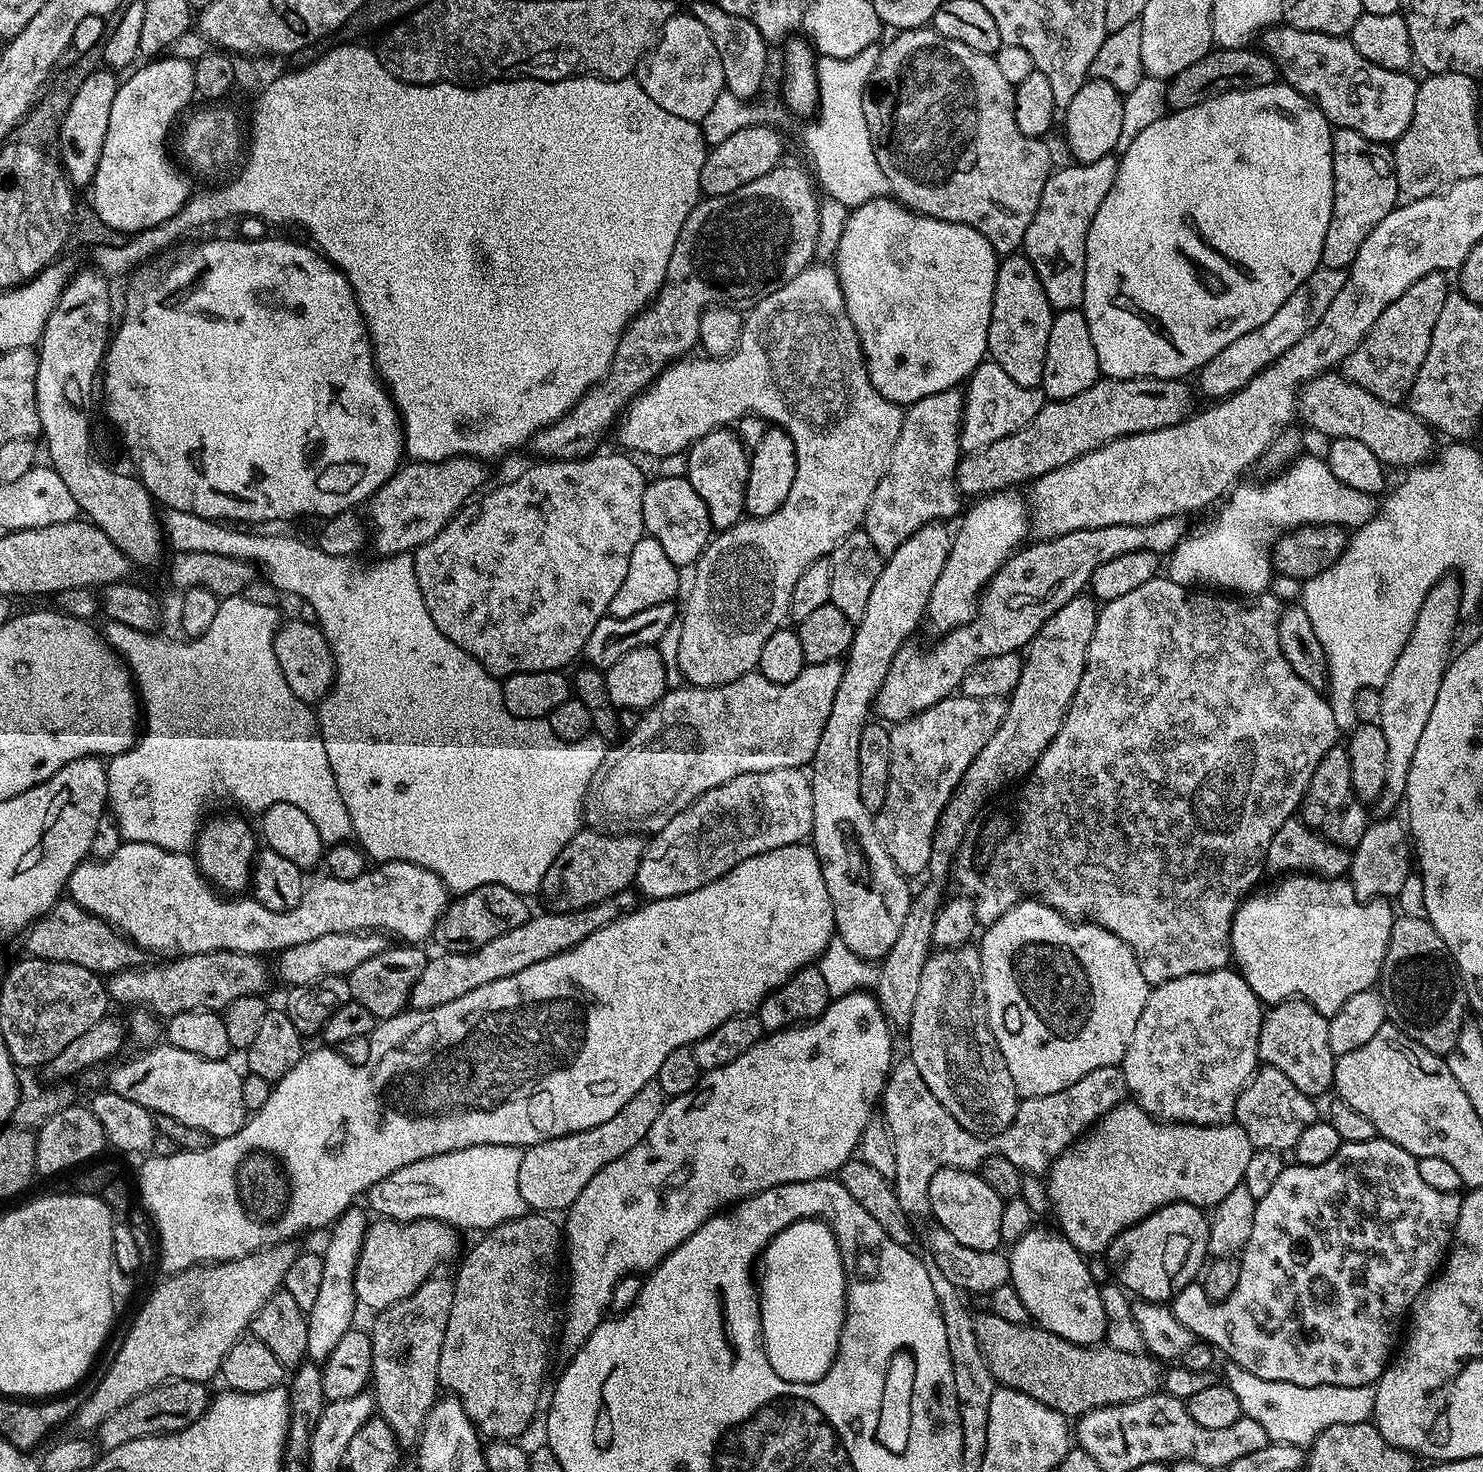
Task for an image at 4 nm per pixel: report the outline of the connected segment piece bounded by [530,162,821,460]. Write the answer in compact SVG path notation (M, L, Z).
M788 162L779 168L770 170L746 186L738 186L725 196L710 196L693 204L690 214L682 220L682 230L678 242L674 242L674 254L670 254L670 266L666 270L664 284L657 290L656 296L647 308L638 313L624 327L620 335L618 350L612 359L612 369L608 375L595 384L575 406L530 441L530 448L537 452L537 457L550 460L575 460L595 453L604 435L619 421L623 411L658 379L669 364L687 357L697 347L700 335L698 322L702 314L713 306L750 310L762 298L774 294L786 282L790 282L799 272L813 263L812 255L816 252L816 243L820 240L820 200L817 185L813 177Z

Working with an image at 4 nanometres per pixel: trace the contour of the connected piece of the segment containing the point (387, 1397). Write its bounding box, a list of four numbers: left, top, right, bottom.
[370,1275,454,1446]

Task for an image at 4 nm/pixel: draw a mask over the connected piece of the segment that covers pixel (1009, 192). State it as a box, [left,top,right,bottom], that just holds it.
[862,26,1054,257]

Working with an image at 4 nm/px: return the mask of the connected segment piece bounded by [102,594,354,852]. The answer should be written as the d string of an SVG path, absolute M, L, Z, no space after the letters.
M244 594L225 596L219 603L217 614L214 615L214 622L199 639L167 640L166 637L160 636L161 634L134 630L130 626L122 626L115 622L105 623L105 628L102 628L102 635L108 641L108 645L128 665L138 704L142 709L142 731L137 735L134 747L111 757L106 764L108 769L107 807L110 809L112 819L120 828L121 837L125 841L150 842L150 846L162 846L162 850L188 852L195 845L196 833L200 831L202 821L205 819L204 807L212 799L220 800L225 796L226 799L241 804L245 808L245 810L243 809L245 813L261 814L278 802L298 806L298 809L302 810L302 813L306 814L311 822L314 822L314 827L321 835L321 842L324 846L351 841L354 833L350 814L346 810L343 796L338 794L338 782L334 782L336 772L330 770L330 758L326 756L328 747L320 737L317 713L309 705L294 698L294 694L290 694L290 686L286 686L286 678L282 678L282 666L278 666L278 658L274 654L274 634L282 623L282 616L279 616L279 611L276 608L257 606L254 602L248 602L248 598Z

